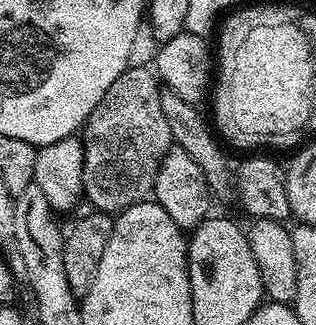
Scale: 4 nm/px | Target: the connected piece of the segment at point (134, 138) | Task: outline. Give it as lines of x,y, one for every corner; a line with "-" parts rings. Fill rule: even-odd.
127,68
114,83
110,83
110,91
94,107
82,129
84,148
84,166
81,171
83,196
92,204
93,210
109,215
119,214
145,200
155,190
156,173
160,164
174,142
170,135
170,123
166,123
166,115
162,115
160,102
161,86
151,68

